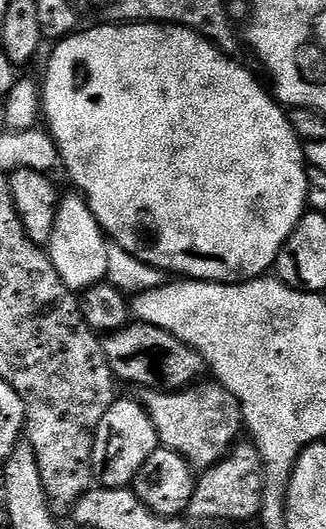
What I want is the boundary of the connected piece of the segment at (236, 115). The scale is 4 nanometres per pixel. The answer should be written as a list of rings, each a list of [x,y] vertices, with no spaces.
[[[125,23],[122,25],[106,25],[107,27],[91,27],[88,31],[84,29],[76,30],[75,34],[67,36],[66,39],[60,39],[54,44],[51,51],[51,60],[47,63],[47,75],[41,79],[41,90],[43,92],[43,115],[45,116],[46,126],[49,128],[51,136],[55,139],[55,144],[59,146],[59,157],[62,166],[67,166],[67,171],[71,174],[71,179],[76,183],[78,194],[86,199],[93,217],[101,225],[103,234],[114,246],[125,249],[133,257],[153,265],[157,270],[164,273],[170,273],[175,277],[186,277],[189,279],[202,279],[205,283],[242,283],[266,276],[275,266],[275,258],[281,253],[289,233],[293,233],[295,226],[299,224],[299,219],[308,210],[307,206],[307,167],[305,166],[305,147],[301,142],[299,144],[299,135],[295,132],[293,124],[287,120],[288,112],[277,102],[274,94],[267,91],[261,84],[255,80],[255,75],[247,67],[242,67],[228,52],[214,47],[208,39],[198,35],[195,31],[190,31],[187,27],[176,27],[173,23]]]

